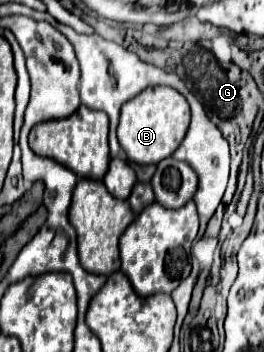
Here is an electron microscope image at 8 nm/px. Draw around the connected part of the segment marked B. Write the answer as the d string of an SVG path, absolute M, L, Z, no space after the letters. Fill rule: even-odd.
M169 86L145 88L141 94L121 106L121 120L117 128L119 144L131 162L157 164L177 150L189 128L189 120L191 112L183 94Z

